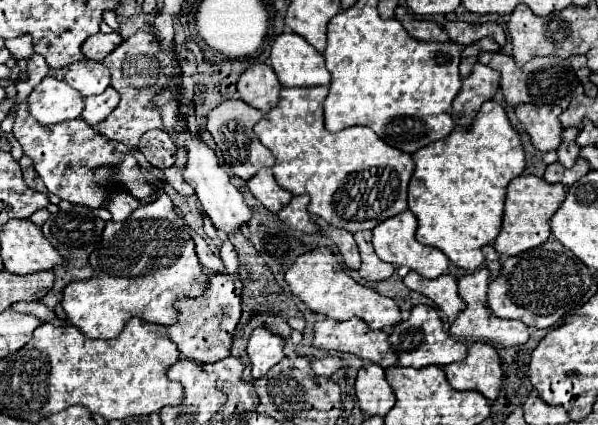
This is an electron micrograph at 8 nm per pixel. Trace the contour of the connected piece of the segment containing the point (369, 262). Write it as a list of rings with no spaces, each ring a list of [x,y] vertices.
[[[371,231],[355,233],[355,241],[357,241],[359,253],[361,253],[361,261],[363,261],[361,267],[359,267],[359,275],[365,281],[383,281],[383,279],[393,275],[395,267],[377,257],[377,253],[373,249],[373,243],[371,243]]]

